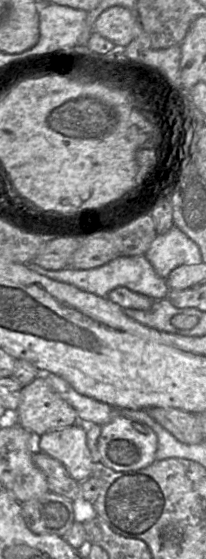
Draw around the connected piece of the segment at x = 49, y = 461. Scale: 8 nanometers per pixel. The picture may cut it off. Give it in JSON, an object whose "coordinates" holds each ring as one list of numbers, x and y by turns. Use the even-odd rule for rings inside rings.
{"coordinates":[[40,451,33,452,32,459,34,464,46,476,49,491,64,496,71,501,82,497,80,482,77,482,68,473,60,461]]}

